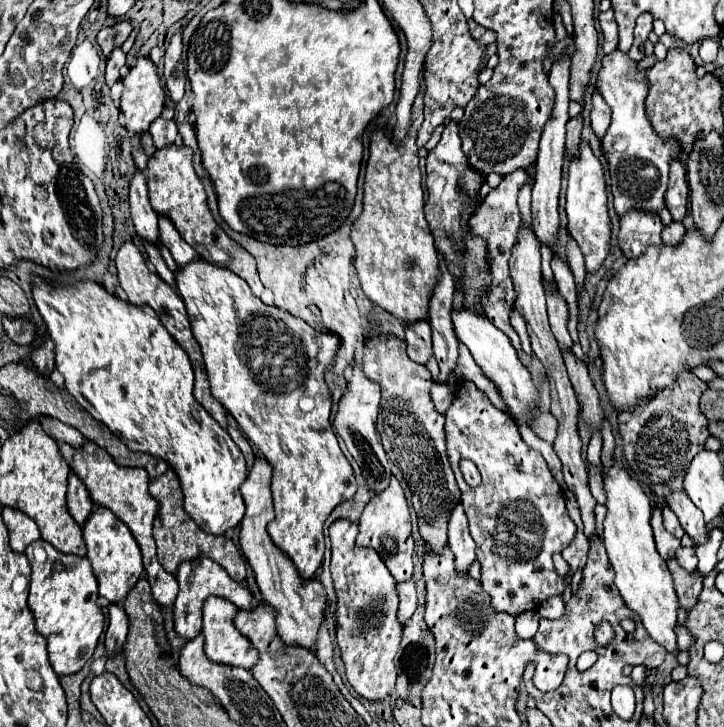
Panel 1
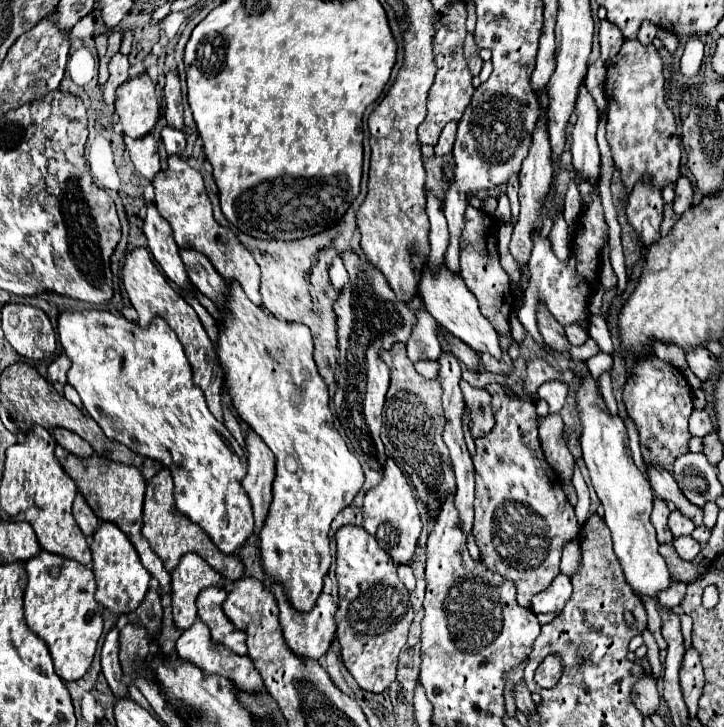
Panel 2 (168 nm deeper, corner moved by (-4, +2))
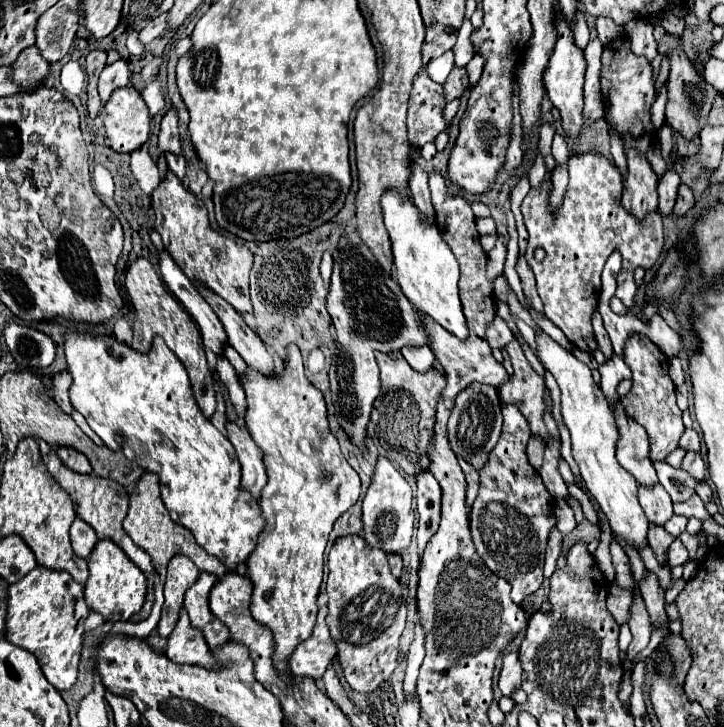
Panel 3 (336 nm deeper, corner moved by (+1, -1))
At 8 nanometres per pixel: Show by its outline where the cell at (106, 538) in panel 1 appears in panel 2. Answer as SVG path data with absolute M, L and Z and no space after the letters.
M101 522L101 526L91 536L89 544L91 544L91 554L93 554L93 572L97 580L97 592L95 592L97 602L101 602L113 614L129 614L141 604L149 588L151 574L141 564L139 554L133 548L131 540L123 536L121 528L115 526L113 522Z

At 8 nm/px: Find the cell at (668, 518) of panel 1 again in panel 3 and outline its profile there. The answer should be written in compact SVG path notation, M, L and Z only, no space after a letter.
M672 515L672 519L664 525L664 529L666 529L670 535L678 537L682 531L686 531L686 523L688 523L686 517L682 517L682 515Z

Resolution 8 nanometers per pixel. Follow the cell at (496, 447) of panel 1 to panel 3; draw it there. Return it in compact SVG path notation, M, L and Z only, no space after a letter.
M516 407L502 409L504 429L486 467L480 471L480 491L472 505L470 527L478 555L490 571L502 575L502 579L512 585L512 601L520 605L528 595L536 593L544 581L544 551L556 519L552 513L554 501L526 457L530 427Z

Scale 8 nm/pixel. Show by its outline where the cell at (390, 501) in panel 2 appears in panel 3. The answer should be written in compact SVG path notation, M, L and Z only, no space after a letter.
M378 457L372 485L362 503L362 521L364 521L364 539L370 547L378 547L386 553L400 553L410 545L412 527L414 527L414 511L412 511L412 489L408 481L398 473L398 469L386 459Z

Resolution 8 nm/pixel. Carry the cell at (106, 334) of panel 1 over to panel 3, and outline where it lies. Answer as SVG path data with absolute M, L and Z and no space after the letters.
M68 333L66 343L68 373L74 377L70 399L76 411L84 415L92 431L112 451L122 451L126 459L136 461L142 469L158 473L160 495L172 519L192 531L210 555L218 557L230 571L246 561L258 543L258 535L266 527L262 511L258 511L252 495L240 485L240 463L230 441L198 411L192 397L188 373L180 359L166 347L162 339L154 339L148 353L138 353L114 337L92 337Z

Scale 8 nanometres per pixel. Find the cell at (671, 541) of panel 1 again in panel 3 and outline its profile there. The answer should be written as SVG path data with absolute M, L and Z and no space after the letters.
M640 485L638 487L638 501L640 501L644 513L648 515L650 523L664 525L674 515L672 499L662 485L652 485L652 487Z

